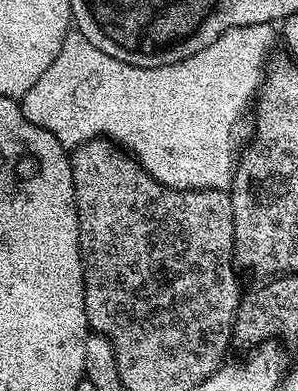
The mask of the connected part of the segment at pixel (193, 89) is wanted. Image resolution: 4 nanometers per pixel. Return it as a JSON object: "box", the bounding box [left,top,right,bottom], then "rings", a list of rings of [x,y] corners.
{"box":[19,25,279,190],"rings":[[[273,25],[231,27],[231,31],[223,31],[223,35],[219,35],[219,39],[215,39],[215,43],[209,44],[208,47],[203,47],[203,51],[195,51],[195,55],[191,55],[187,59],[183,59],[179,63],[164,65],[163,67],[135,67],[131,63],[111,59],[111,55],[103,55],[103,51],[99,51],[99,47],[95,47],[91,43],[91,39],[87,39],[79,32],[70,31],[66,33],[63,39],[63,47],[59,47],[59,55],[55,55],[55,63],[51,63],[51,67],[47,67],[47,71],[43,71],[43,75],[39,75],[35,87],[31,87],[31,91],[27,91],[24,97],[20,98],[19,104],[23,115],[28,121],[35,123],[35,127],[43,127],[43,131],[51,131],[51,135],[55,135],[55,139],[59,139],[59,143],[63,146],[76,147],[88,141],[96,141],[98,138],[108,139],[114,145],[128,150],[134,161],[138,161],[156,181],[163,183],[169,189],[228,190],[233,183],[233,171],[237,167],[239,156],[237,128],[240,127],[241,120],[245,117],[245,112],[248,109],[250,112],[257,96],[257,90],[261,88],[261,83],[265,80],[267,62],[274,52],[274,50],[272,51],[273,44],[276,41],[278,44],[279,41],[278,30],[277,33],[275,30],[276,28]]]}

